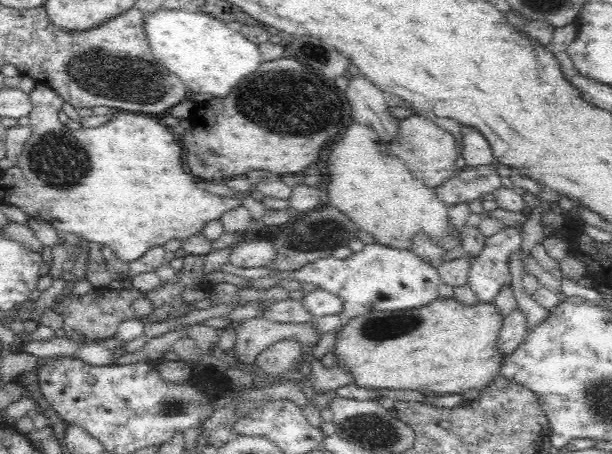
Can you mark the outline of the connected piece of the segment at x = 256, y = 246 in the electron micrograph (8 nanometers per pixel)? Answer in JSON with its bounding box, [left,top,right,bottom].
[229,239,277,268]

